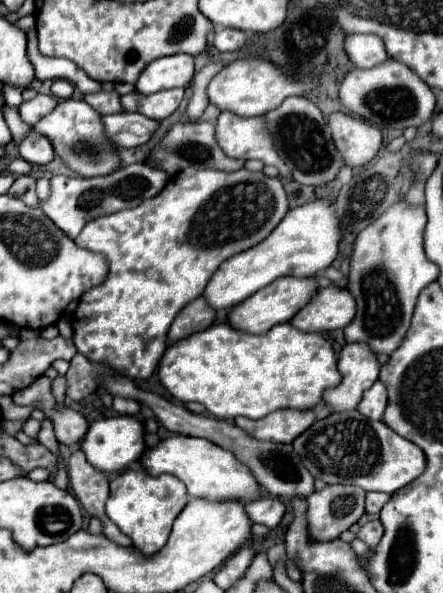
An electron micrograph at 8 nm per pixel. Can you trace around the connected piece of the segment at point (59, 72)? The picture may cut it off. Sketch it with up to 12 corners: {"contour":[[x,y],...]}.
{"contour":[[28,29],[28,57],[36,79],[66,79],[84,95],[102,91],[68,59],[42,57],[36,29]]}

